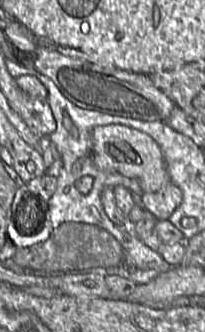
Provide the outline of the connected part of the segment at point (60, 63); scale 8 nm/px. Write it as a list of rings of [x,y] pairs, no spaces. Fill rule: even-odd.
[[[43,47],[21,53],[23,59],[32,55],[32,67],[49,77],[60,91],[80,108],[141,121],[166,122],[175,107],[175,103],[157,88],[146,74],[114,66],[97,66]]]

